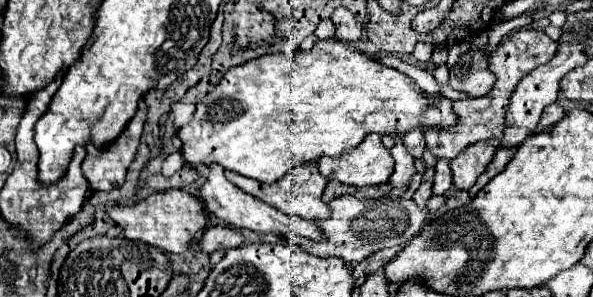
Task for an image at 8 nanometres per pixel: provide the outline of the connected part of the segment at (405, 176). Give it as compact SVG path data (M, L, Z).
M394 136L394 148L390 150L394 162L396 162L396 168L394 168L394 174L390 176L390 184L394 188L398 186L408 186L412 176L416 174L416 168L414 168L414 158L412 154L408 154L404 142L402 142L402 136Z

